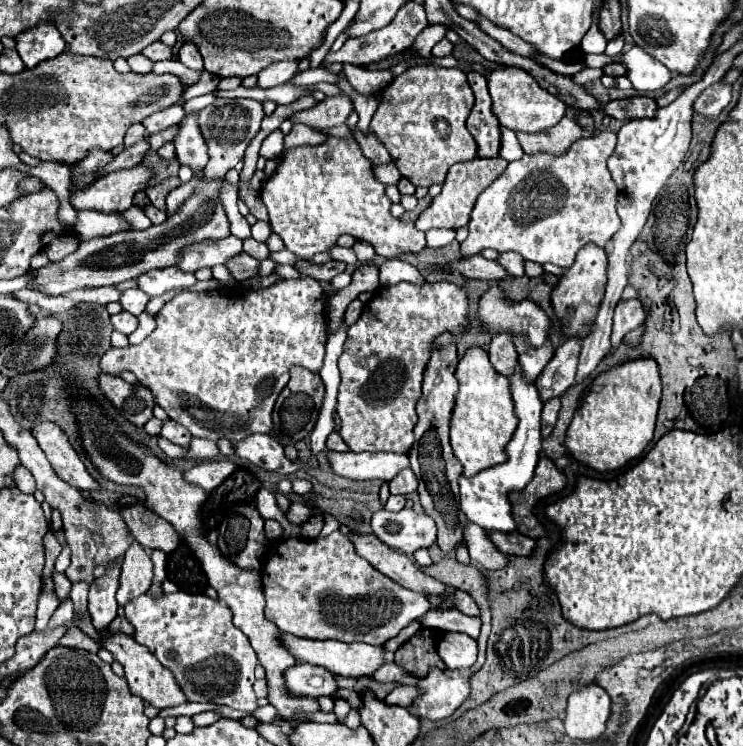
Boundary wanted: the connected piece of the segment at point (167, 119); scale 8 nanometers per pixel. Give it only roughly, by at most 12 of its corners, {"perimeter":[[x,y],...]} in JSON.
{"perimeter":[[181,105],[153,113],[143,121],[147,133],[177,125],[185,115]]}

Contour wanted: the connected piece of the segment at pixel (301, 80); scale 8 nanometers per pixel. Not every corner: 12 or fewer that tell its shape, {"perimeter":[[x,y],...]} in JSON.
{"perimeter":[[323,67],[297,73],[289,83],[313,85],[335,83],[337,75]]}

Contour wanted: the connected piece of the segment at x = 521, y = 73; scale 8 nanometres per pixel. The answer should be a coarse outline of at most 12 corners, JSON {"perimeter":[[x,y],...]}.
{"perimeter":[[519,67],[489,77],[493,113],[511,131],[553,127],[565,105]]}

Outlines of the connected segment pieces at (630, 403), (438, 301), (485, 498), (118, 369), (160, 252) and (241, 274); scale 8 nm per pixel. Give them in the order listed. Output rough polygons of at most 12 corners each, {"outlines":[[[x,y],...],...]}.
{"outlines":[[[653,357],[613,365],[567,429],[575,459],[615,471],[653,439]],[[449,283],[379,287],[339,357],[338,433],[409,453],[435,337],[467,325]],[[511,375],[519,427],[507,461],[459,477],[459,509],[487,531],[515,531],[509,491],[535,475],[543,403]],[[313,277],[183,291],[103,373],[193,437],[269,433],[291,365],[319,373]],[[221,179],[161,225],[83,241],[33,271],[45,295],[115,285],[229,237]],[[247,253],[229,259],[225,267],[237,281],[255,277],[259,261]]]}

